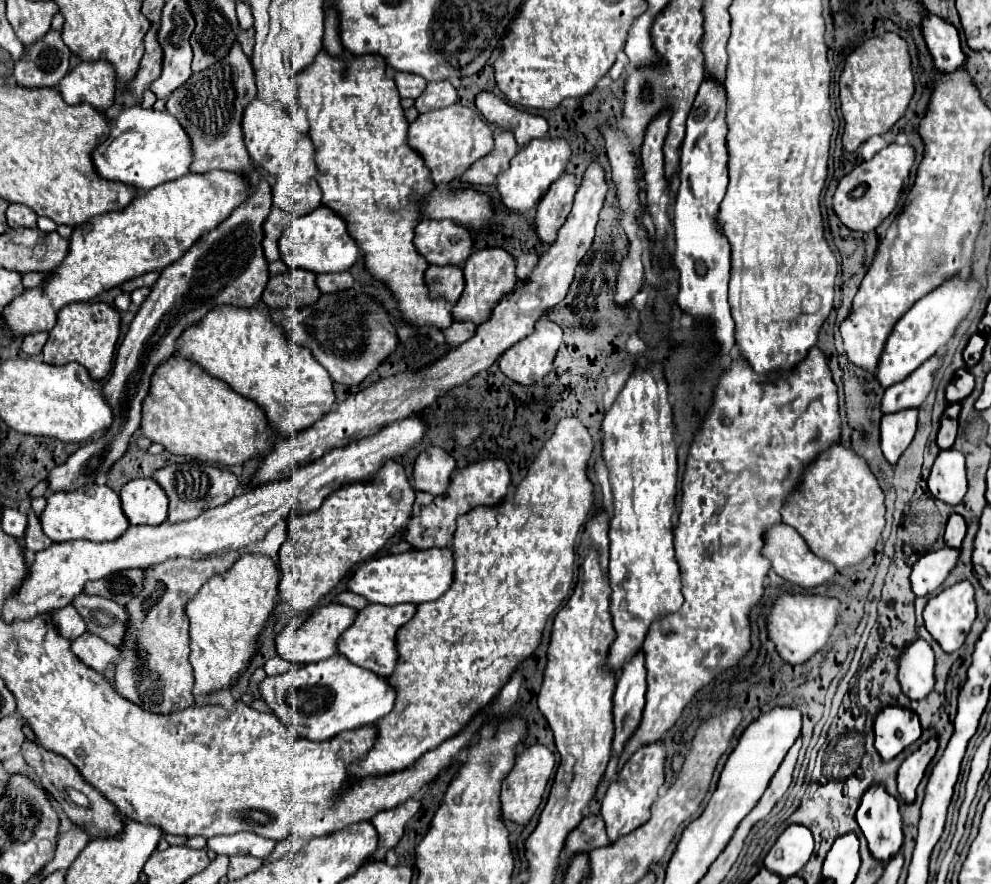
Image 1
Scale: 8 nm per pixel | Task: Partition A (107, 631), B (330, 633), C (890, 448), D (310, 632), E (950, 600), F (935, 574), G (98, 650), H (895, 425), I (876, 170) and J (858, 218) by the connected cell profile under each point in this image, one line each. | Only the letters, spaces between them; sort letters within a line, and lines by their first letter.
A
B D
C H
E
F
G
I J

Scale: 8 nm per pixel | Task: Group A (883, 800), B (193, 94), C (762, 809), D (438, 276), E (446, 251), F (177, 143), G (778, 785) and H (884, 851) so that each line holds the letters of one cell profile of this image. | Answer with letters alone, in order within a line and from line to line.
A H
B
C G
D
E
F

